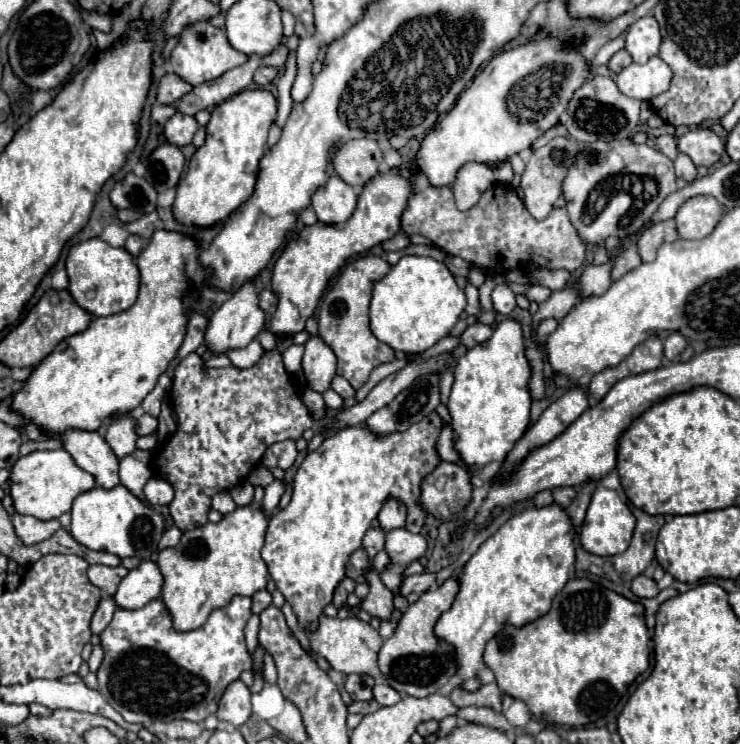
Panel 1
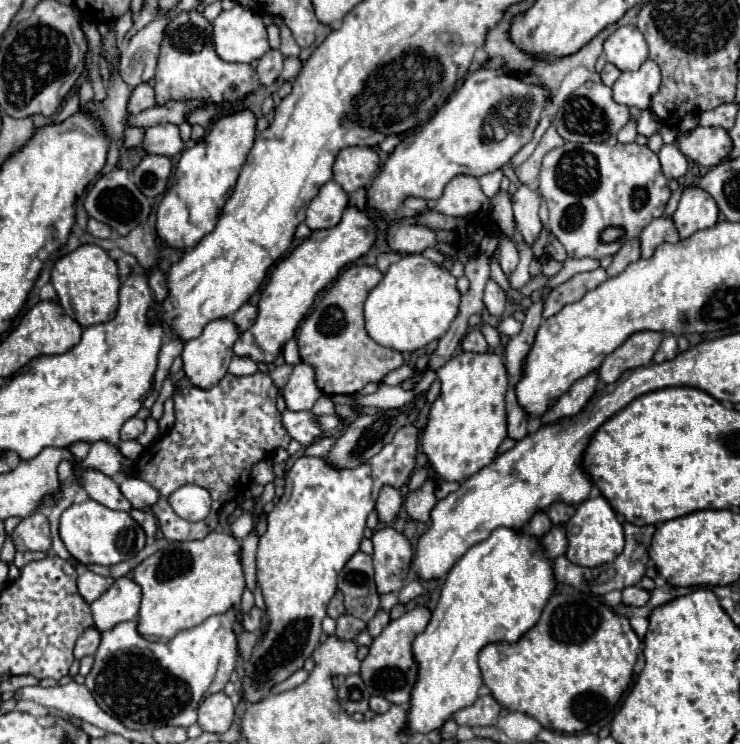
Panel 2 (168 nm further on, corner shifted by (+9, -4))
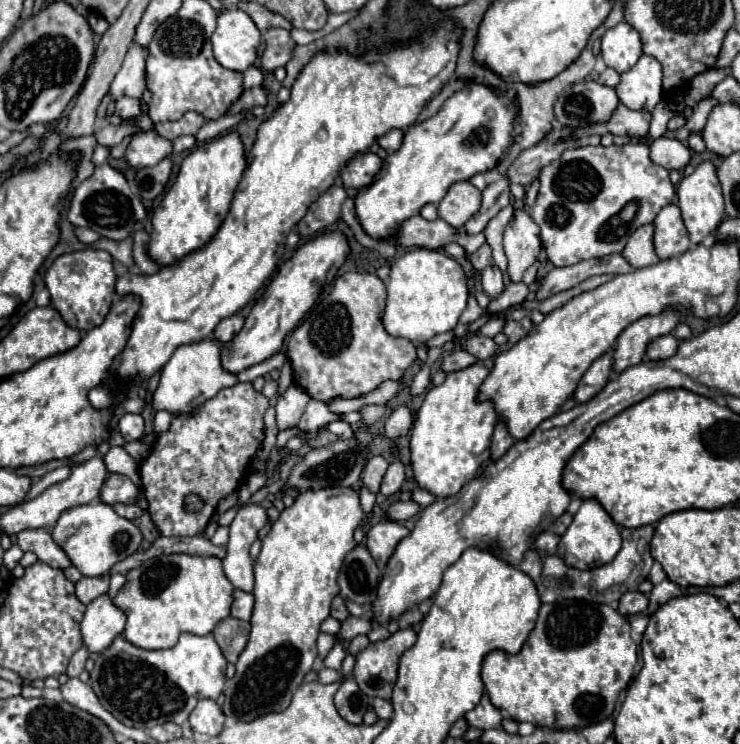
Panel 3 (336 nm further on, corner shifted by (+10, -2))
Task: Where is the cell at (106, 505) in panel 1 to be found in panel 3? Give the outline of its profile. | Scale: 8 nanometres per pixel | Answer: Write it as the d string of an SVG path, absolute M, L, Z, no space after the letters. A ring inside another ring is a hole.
M90 502L84 506L76 506L66 510L56 528L52 530L56 544L68 554L70 562L84 574L84 576L102 576L108 572L116 562L132 556L142 542L142 532L130 520L118 516L112 506L102 502Z

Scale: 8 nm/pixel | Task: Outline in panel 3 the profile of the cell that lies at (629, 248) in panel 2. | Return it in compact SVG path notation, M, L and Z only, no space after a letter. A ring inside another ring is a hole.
M654 224L640 226L628 240L624 248L624 258L634 266L634 268L644 268L660 262L656 250L654 250Z

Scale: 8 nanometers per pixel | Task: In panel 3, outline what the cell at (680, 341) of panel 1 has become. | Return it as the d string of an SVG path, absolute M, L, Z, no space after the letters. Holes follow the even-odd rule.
M666 334L650 342L650 346L646 348L646 356L650 360L664 360L664 358L674 356L676 350L678 350L678 340L672 334Z

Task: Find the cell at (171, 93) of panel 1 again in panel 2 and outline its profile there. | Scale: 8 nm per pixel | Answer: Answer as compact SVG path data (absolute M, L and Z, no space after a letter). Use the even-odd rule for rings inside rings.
M139 84L135 90L133 90L133 96L129 100L129 112L131 114L139 114L147 108L153 108L157 102L155 102L155 90L149 86L149 84Z

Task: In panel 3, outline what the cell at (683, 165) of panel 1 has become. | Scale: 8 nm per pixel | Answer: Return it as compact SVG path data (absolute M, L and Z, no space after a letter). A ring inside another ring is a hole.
M658 138L650 144L650 160L666 170L684 170L690 162L690 150L674 138Z

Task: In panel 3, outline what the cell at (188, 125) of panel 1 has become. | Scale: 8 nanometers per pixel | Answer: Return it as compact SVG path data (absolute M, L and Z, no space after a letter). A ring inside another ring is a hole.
M152 130L144 134L134 134L130 138L130 144L126 146L124 152L124 160L132 168L142 168L142 166L154 166L170 154L172 154L172 142L158 136Z

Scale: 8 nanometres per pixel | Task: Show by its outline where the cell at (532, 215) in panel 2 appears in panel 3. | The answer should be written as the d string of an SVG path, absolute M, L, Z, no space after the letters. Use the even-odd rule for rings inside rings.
M516 210L504 230L504 252L508 258L508 278L522 282L524 272L536 262L542 250L540 230L526 210Z

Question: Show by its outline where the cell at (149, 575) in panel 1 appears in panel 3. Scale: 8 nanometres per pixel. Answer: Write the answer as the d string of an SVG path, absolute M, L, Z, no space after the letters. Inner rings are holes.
M104 594L86 606L84 620L80 622L82 642L90 654L102 654L116 636L122 634L126 614L118 610Z

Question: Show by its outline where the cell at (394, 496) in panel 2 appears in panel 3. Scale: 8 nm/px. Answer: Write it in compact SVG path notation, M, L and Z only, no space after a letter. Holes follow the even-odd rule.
M394 460L388 466L386 474L384 474L384 480L382 480L382 486L380 486L380 494L384 494L384 496L396 494L400 490L402 482L404 482L404 464L400 460Z

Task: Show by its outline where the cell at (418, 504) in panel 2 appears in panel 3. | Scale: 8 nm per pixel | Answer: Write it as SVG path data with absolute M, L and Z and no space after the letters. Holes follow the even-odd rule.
M408 500L408 502L394 502L388 506L386 510L386 518L392 520L392 522L402 522L402 520L408 520L412 516L416 516L420 512L420 504L416 504L414 500Z

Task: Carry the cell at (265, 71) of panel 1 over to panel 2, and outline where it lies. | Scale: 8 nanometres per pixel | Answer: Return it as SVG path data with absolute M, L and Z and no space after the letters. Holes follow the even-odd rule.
M271 50L267 52L261 60L259 60L259 66L257 66L257 76L259 76L259 82L263 86L271 86L279 76L281 76L281 70L283 70L283 56L279 50Z

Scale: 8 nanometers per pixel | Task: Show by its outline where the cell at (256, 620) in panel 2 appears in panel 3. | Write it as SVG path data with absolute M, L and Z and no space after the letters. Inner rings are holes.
M234 590L232 594L232 616L238 620L250 620L252 616L252 606L254 606L254 596L250 592Z

